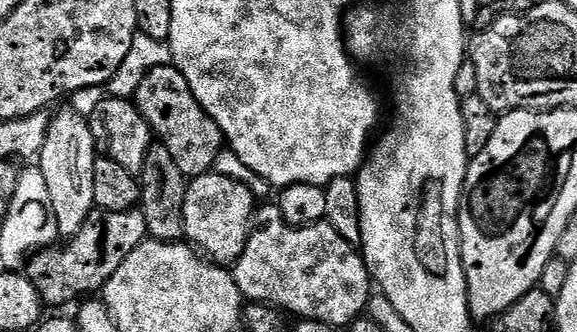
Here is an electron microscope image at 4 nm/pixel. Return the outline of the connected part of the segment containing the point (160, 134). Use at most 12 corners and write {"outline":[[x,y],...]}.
{"outline":[[176,66],[134,102],[184,177],[216,164],[218,130]]}

